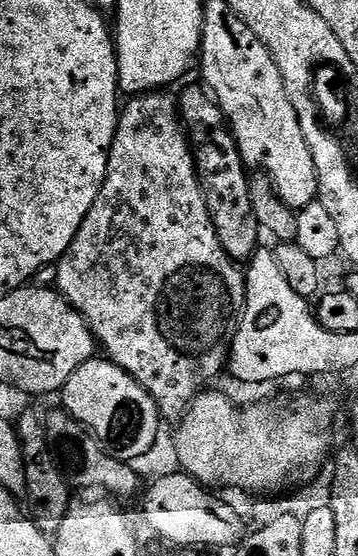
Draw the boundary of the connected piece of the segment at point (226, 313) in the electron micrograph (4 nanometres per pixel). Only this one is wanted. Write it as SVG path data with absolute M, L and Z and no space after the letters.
M153 92L137 94L129 97L123 103L120 112L120 123L116 126L116 135L112 151L108 157L108 171L104 187L98 192L86 220L80 225L80 231L76 233L75 240L70 248L60 257L56 270L55 289L68 303L76 309L86 320L97 343L102 347L107 357L116 366L120 366L158 404L161 415L165 419L179 420L184 417L187 409L192 404L192 399L197 394L207 391L208 386L220 373L225 373L228 360L232 356L232 345L244 318L244 305L246 304L246 292L248 283L246 274L238 265L235 258L229 256L222 248L218 240L218 232L212 223L212 213L208 207L208 198L204 194L204 188L200 185L200 176L196 173L196 155L192 153L192 144L186 133L185 123L180 117L180 108L175 97L168 92Z

